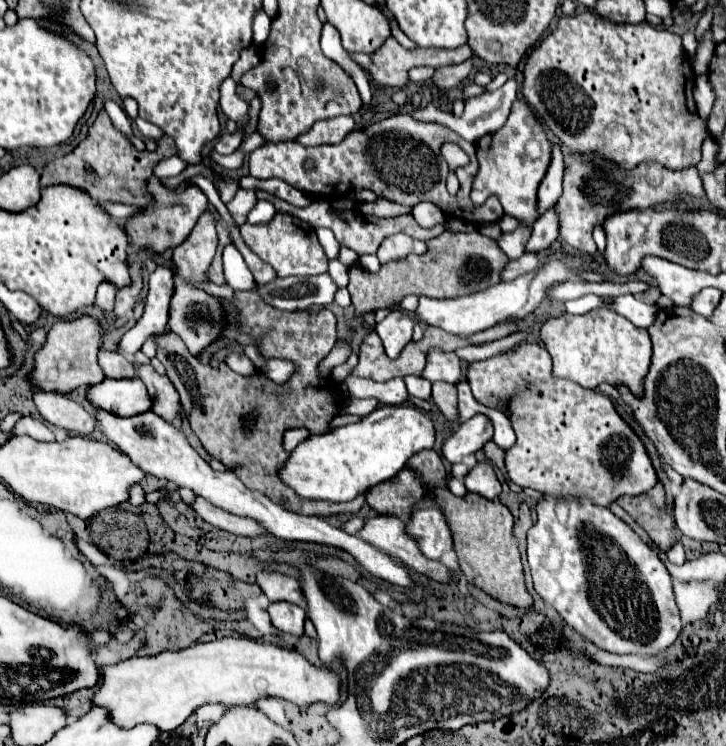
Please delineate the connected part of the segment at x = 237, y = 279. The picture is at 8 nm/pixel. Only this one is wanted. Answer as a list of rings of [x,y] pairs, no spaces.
[[[231,244],[223,248],[223,268],[225,268],[225,280],[233,290],[251,290],[255,288],[253,274],[249,272],[243,256],[239,250]]]

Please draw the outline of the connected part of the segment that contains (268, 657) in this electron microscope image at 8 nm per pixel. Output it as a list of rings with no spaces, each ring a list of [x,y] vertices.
[[[225,636],[207,644],[193,644],[177,652],[161,652],[151,658],[135,656],[115,666],[105,666],[103,674],[105,674],[105,682],[101,690],[95,694],[93,702],[95,706],[109,708],[113,722],[117,722],[117,726],[121,728],[147,722],[147,724],[155,724],[161,730],[175,730],[203,704],[223,704],[223,706],[255,704],[261,696],[283,698],[303,710],[311,708],[317,702],[335,706],[341,698],[341,686],[343,686],[339,672],[325,666],[311,664],[297,650],[281,648],[277,644],[263,644],[253,638],[239,638],[239,636]]]

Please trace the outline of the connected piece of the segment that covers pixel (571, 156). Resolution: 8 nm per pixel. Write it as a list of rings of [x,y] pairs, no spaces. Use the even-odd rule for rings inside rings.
[[[553,146],[553,160],[551,166],[539,184],[537,192],[537,214],[545,214],[549,208],[557,204],[559,214],[559,238],[573,246],[575,250],[581,250],[585,254],[595,254],[593,250],[593,228],[603,226],[605,218],[627,212],[627,210],[641,210],[651,208],[659,202],[675,202],[681,194],[703,198],[705,192],[701,190],[701,178],[695,166],[683,168],[683,170],[669,170],[665,166],[659,166],[657,162],[643,162],[635,170],[625,170],[619,164],[605,160],[599,154],[579,154],[571,152],[565,146]],[[563,162],[565,162],[565,174],[563,174]],[[561,174],[563,174],[563,188],[561,188]],[[659,176],[659,184],[657,184]]]

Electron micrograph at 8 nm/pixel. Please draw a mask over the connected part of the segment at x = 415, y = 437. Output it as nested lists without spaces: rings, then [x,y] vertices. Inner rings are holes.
[[[383,406],[361,422],[303,440],[281,468],[281,480],[311,500],[349,502],[369,486],[391,480],[419,450],[433,448],[435,424],[413,406]]]

